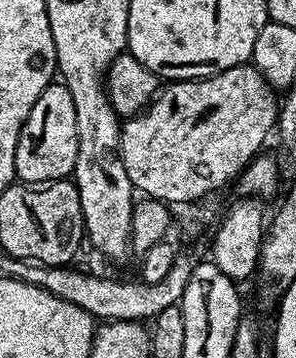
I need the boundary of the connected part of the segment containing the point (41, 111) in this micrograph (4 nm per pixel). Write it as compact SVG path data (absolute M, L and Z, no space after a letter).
M54 80L38 96L38 104L30 108L30 116L18 136L16 149L16 176L24 184L43 184L46 182L59 182L67 179L72 173L76 157L78 156L78 116L74 112L74 99L64 87L63 81Z

